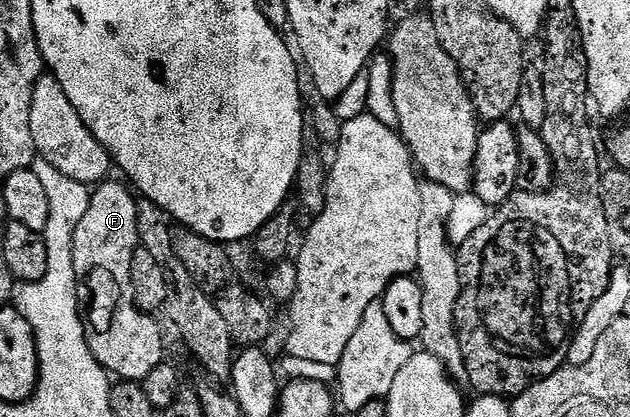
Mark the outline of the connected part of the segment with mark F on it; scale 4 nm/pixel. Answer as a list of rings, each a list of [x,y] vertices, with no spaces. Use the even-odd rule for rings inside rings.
[[[105,180],[91,191],[86,216],[74,234],[74,268],[86,294],[86,322],[90,327],[93,354],[110,375],[140,382],[165,361],[164,334],[151,313],[136,304],[130,276],[134,252],[141,245],[138,228],[139,204],[127,181]]]

